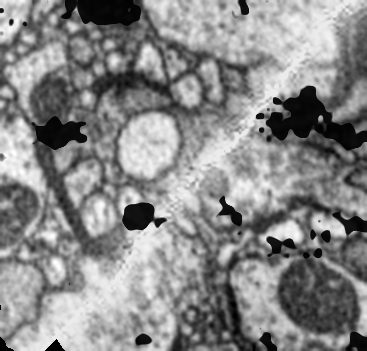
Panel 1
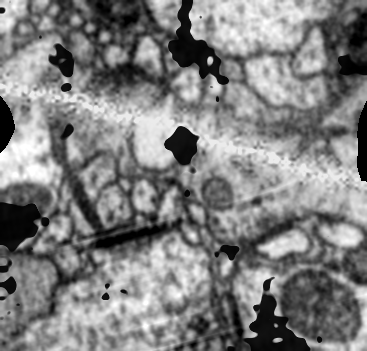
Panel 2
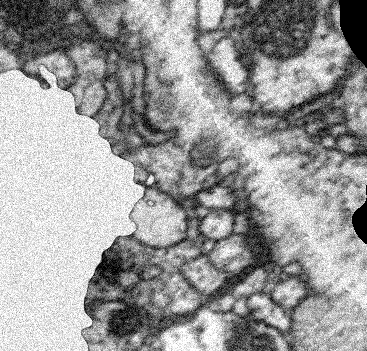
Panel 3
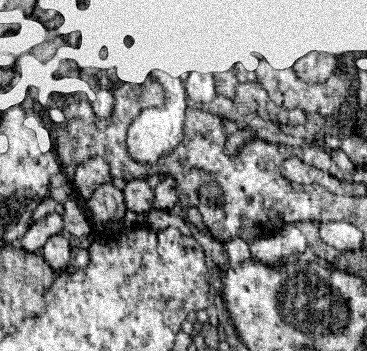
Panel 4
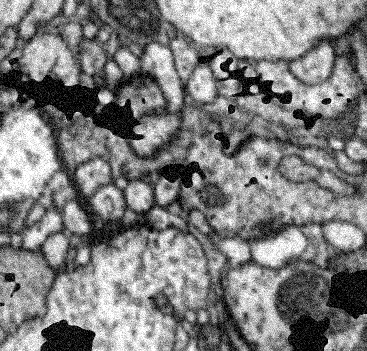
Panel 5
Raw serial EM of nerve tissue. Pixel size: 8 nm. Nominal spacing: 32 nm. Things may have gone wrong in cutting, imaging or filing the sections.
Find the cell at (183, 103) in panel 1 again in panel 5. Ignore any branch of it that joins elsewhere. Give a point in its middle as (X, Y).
(201, 86)

